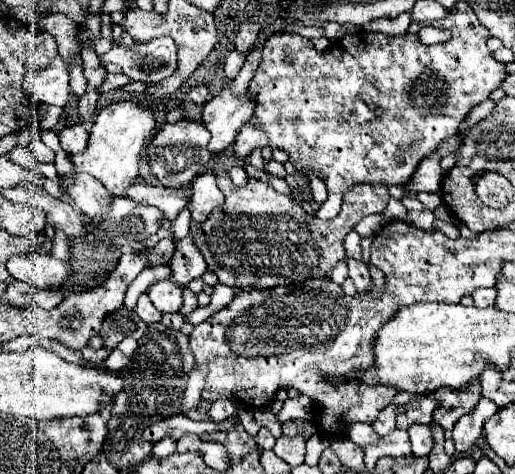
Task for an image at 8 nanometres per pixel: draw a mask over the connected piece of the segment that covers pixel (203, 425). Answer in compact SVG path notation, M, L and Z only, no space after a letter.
M177 414L177 416L171 416L171 418L165 418L157 424L153 424L145 434L143 434L143 440L151 440L153 444L163 440L163 438L173 438L173 440L179 440L183 434L205 434L205 432L215 432L215 430L229 430L233 428L235 424L239 424L239 420L233 416L233 418L227 418L223 422L197 422L197 420L191 420L183 414Z

